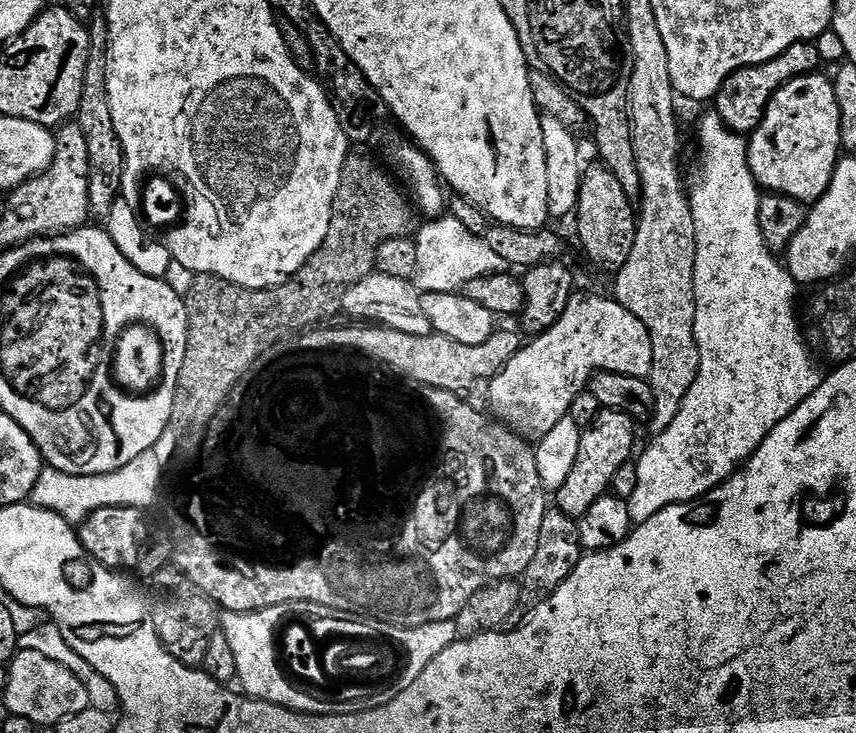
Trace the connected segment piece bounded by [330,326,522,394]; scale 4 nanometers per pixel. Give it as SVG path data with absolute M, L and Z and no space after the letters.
M383 326L352 327L356 328L334 329L330 332L330 339L335 343L342 342L364 348L365 351L372 352L372 355L388 360L393 371L411 383L413 380L414 383L424 388L450 390L461 394L467 393L468 388L474 386L474 382L491 381L492 377L500 373L510 362L510 358L514 358L514 354L518 354L522 347L519 331L516 333L496 330L490 338L486 339L486 342L466 345L437 334L415 336L414 334L402 334L398 330Z

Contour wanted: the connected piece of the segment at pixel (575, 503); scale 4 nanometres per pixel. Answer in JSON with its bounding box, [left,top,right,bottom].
[554,411,637,518]

